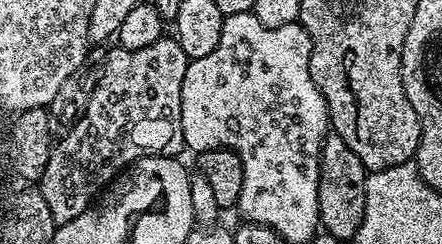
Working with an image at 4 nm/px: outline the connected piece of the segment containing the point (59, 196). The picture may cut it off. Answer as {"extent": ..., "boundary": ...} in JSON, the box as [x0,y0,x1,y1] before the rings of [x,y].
{"extent":[37,37,188,225],"boundary":[[[164,37],[145,45],[145,49],[125,49],[118,45],[102,60],[103,72],[84,115],[70,124],[71,132],[51,149],[49,165],[45,165],[43,178],[37,189],[49,205],[56,225],[81,217],[85,209],[95,202],[97,196],[108,186],[110,180],[124,169],[147,155],[178,156],[184,150],[181,129],[181,81],[185,81],[188,57],[185,49],[174,37]]]}

